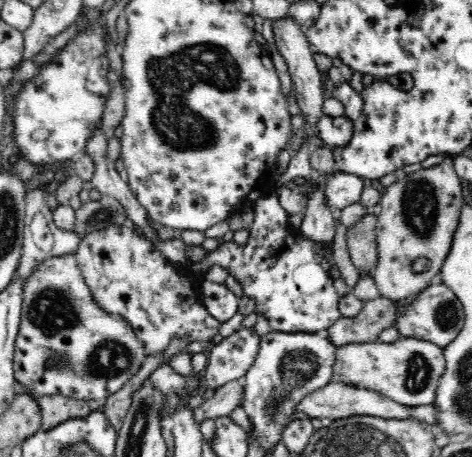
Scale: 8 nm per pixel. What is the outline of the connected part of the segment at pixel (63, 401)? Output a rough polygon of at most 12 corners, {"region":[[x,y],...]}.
{"region":[[64,395],[38,400],[42,427],[50,431],[66,419],[90,415],[86,400]]}

